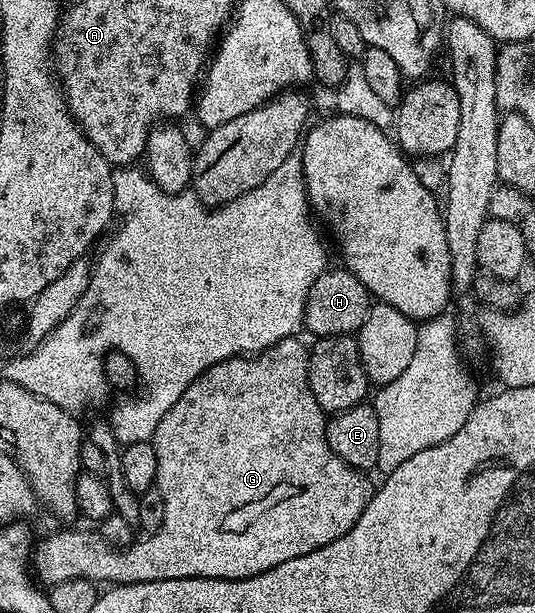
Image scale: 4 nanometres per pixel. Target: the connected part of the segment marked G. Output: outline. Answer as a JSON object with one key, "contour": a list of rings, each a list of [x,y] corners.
{"contour":[[[289,336],[266,348],[263,352],[248,356],[233,356],[221,360],[202,371],[199,376],[180,394],[180,402],[160,418],[160,426],[156,426],[152,441],[156,450],[156,487],[164,494],[164,522],[160,530],[149,533],[145,538],[135,539],[127,548],[113,548],[97,530],[90,532],[86,528],[70,528],[67,532],[58,532],[47,540],[37,541],[32,552],[32,572],[43,585],[53,586],[60,582],[68,582],[72,578],[92,580],[102,586],[117,586],[120,584],[139,584],[149,580],[175,580],[176,578],[220,578],[221,580],[243,580],[256,574],[264,574],[280,562],[288,562],[288,558],[296,558],[300,554],[308,554],[320,546],[328,546],[328,542],[336,542],[364,514],[372,495],[372,483],[365,471],[348,466],[344,458],[340,458],[328,446],[326,437],[327,413],[316,402],[308,382],[307,345],[301,344],[298,338]]]}

